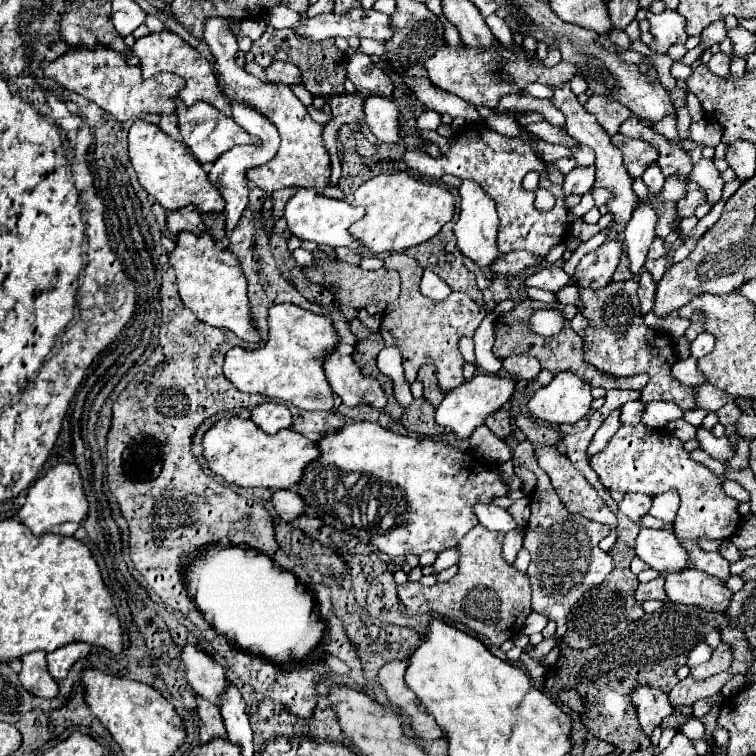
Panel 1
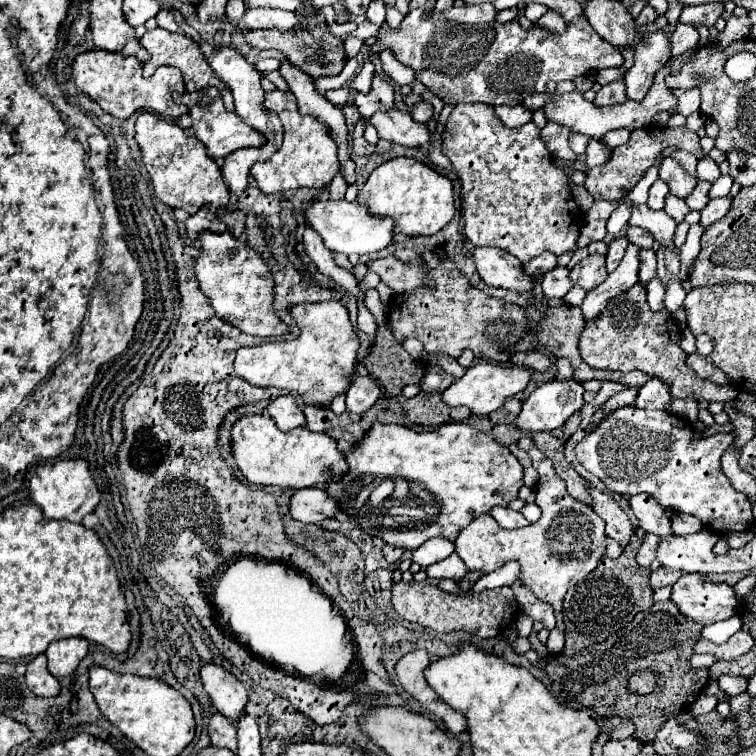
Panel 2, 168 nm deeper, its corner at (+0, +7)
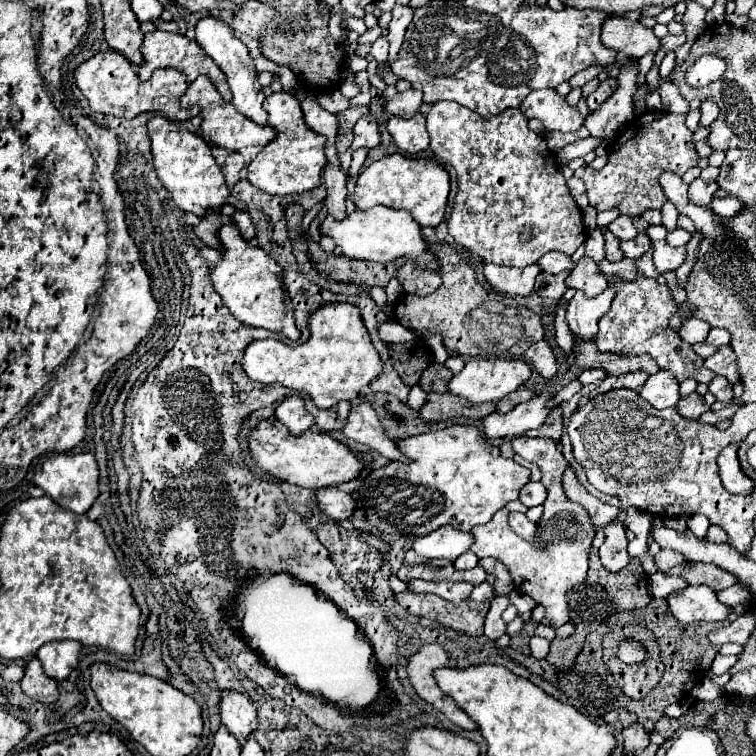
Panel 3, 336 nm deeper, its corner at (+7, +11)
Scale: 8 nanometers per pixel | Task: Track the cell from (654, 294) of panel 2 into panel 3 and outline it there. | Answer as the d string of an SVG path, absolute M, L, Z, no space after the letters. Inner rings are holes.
M603 258L599 262L599 270L605 274L605 276L611 276L611 274L617 274L625 280L635 280L637 278L637 264L629 258L623 258L619 262L609 262L607 258Z

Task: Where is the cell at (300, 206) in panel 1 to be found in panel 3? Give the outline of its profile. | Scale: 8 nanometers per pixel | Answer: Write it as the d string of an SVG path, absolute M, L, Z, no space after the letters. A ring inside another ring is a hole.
M373 206L369 210L355 210L347 214L343 220L337 220L327 214L319 228L321 236L329 236L335 240L335 244L343 250L349 258L363 258L363 260L377 260L377 262L389 262L399 256L409 256L413 262L421 264L423 268L437 270L437 260L431 252L427 252L427 244L423 236L419 234L419 224L411 218L405 210L393 210L385 206Z

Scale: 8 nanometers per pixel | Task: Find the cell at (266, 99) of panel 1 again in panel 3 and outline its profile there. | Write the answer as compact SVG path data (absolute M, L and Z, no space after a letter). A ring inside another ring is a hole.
M275 92L265 102L263 108L269 114L269 126L277 132L275 140L269 142L247 166L247 180L269 194L301 194L305 190L313 190L321 184L321 170L325 168L325 138L315 134L303 120L299 100L287 92Z

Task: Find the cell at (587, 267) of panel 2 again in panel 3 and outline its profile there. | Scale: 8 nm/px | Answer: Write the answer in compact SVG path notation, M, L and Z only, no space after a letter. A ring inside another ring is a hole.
M583 256L575 264L573 272L569 272L569 276L565 278L565 282L567 282L569 288L583 290L587 296L597 296L607 286L607 278L599 272L595 260L591 260L589 256Z

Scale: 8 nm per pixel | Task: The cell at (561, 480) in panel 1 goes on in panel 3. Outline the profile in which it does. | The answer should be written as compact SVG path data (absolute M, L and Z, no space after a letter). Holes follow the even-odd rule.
M617 518L613 522L609 522L605 528L605 542L599 548L599 556L601 556L601 564L609 570L609 572L619 572L621 568L627 566L629 562L629 554L627 554L627 538L625 538L625 524Z

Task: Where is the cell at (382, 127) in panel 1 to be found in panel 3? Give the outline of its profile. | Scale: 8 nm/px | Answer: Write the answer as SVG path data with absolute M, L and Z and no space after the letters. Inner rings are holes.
M415 114L409 120L401 116L391 116L387 120L387 132L393 136L395 146L399 146L403 152L417 154L429 148L429 134L425 130L423 114Z

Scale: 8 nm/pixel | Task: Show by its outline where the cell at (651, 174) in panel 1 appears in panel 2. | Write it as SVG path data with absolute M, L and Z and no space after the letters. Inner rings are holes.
M656 180L656 182L652 184L652 188L650 188L648 208L650 208L650 210L664 210L666 196L668 196L668 186L664 184L664 180Z

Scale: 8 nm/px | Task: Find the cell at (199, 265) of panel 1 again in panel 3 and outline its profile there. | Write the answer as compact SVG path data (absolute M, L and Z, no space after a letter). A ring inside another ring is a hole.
M237 210L233 214L233 220L235 220L235 224L225 224L219 230L219 242L223 246L223 250L221 250L219 262L209 270L209 280L213 284L213 290L221 296L223 304L227 304L229 312L241 324L265 328L265 330L271 330L271 332L285 334L289 340L297 340L299 330L295 328L293 306L289 304L289 300L287 300L287 306L285 306L285 292L283 292L283 286L281 286L281 268L259 246L247 242L249 238L255 236L255 226L251 224L249 214Z

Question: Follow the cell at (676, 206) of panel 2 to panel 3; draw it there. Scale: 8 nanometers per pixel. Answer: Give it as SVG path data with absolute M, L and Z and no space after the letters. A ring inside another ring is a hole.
M645 112L631 120L631 130L625 130L621 134L621 142L617 148L609 150L609 160L601 170L593 170L589 166L581 166L575 170L575 176L581 178L587 186L587 198L589 204L597 210L611 210L619 208L621 214L627 216L641 216L643 210L647 208L661 208L663 216L663 226L667 230L675 228L677 222L677 208L667 202L657 178L661 172L675 172L675 174L685 174L689 168L697 166L699 154L693 144L693 134L685 126L685 116L683 114L653 114Z

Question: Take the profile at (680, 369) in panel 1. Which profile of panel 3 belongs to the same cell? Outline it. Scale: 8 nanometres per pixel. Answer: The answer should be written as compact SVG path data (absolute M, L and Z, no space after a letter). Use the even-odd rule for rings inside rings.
M721 346L721 348L717 348L717 352L713 356L707 356L705 366L709 370L713 370L717 376L727 378L731 384L739 382L737 360L735 360L735 354L733 354L733 350L729 346Z

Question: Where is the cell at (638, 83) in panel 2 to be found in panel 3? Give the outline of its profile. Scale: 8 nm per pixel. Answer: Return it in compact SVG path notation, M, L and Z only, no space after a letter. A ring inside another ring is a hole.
M629 58L627 66L621 66L617 76L617 90L611 94L599 110L595 110L587 120L585 128L591 136L605 136L609 140L617 138L623 130L625 122L633 120L633 94L637 92L637 74L639 74L639 60Z

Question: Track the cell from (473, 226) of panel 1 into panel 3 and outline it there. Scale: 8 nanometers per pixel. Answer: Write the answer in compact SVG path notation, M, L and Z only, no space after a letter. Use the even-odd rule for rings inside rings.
M491 262L483 264L483 274L487 282L497 288L501 294L509 296L527 296L533 292L533 284L541 268L537 264L531 264L527 268L509 268L509 266L497 266Z

